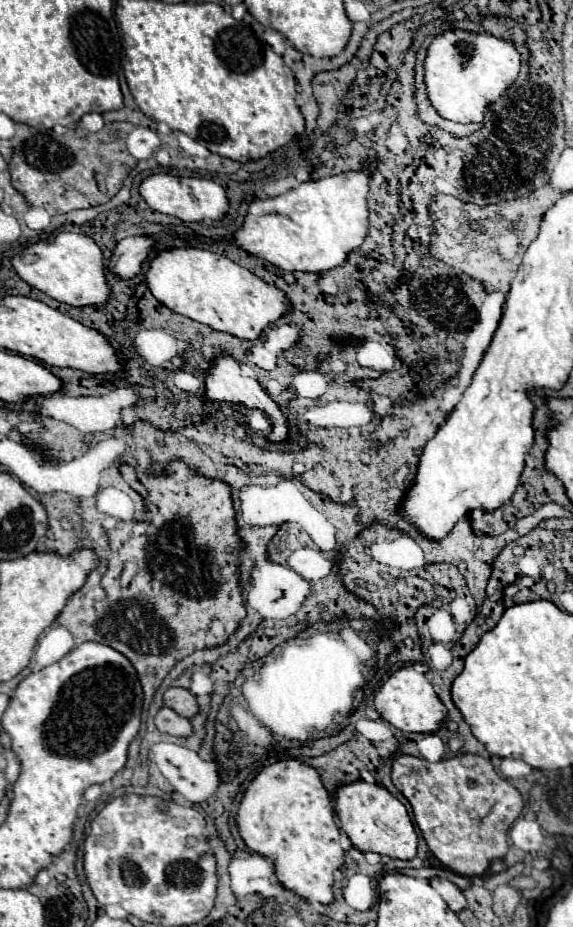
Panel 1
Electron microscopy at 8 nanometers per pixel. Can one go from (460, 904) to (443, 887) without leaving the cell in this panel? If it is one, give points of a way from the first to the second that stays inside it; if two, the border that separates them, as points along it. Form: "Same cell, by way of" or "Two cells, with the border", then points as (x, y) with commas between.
Same cell, by way of (453, 897)

